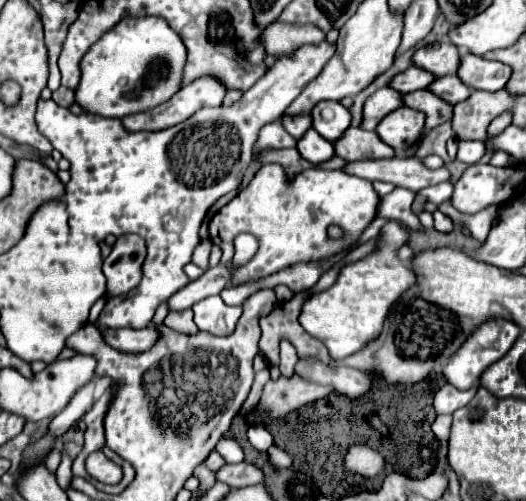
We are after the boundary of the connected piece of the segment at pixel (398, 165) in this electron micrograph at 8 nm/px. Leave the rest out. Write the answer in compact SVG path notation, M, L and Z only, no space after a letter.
M416 156L412 158L378 158L378 160L356 160L348 162L342 172L364 178L364 180L382 180L394 186L404 186L414 192L434 186L438 182L448 182L450 174L446 166L440 170L428 170Z

